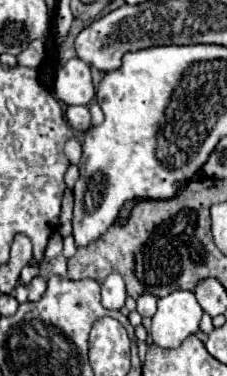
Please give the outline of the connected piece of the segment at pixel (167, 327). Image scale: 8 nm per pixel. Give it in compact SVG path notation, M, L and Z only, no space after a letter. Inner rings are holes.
M175 290L159 298L157 314L151 324L151 338L161 348L177 348L187 336L197 334L203 316L195 294L189 290Z

